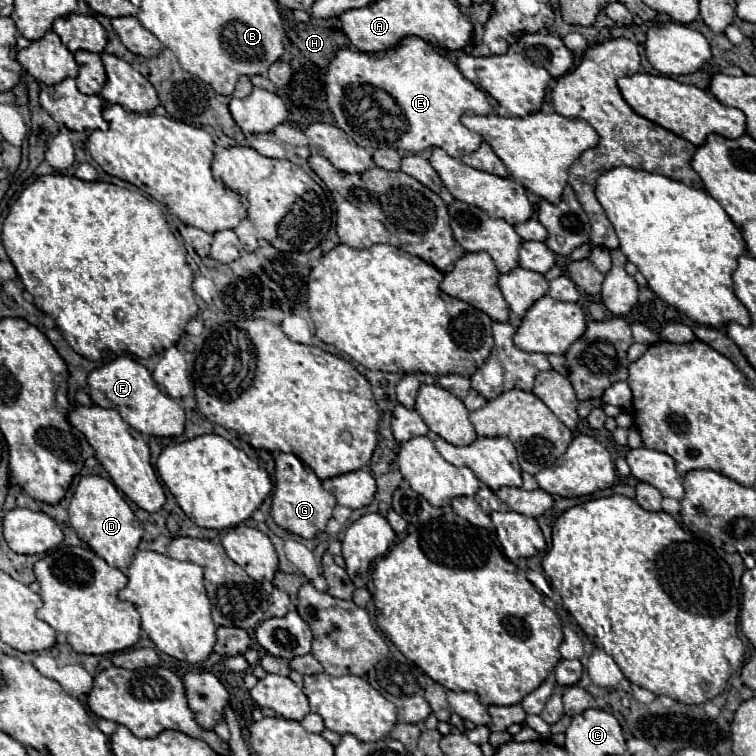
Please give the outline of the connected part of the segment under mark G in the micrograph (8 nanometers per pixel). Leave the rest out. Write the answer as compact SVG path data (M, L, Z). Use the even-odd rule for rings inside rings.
M293 453L277 455L275 459L275 493L273 493L273 505L271 505L271 517L273 521L283 527L285 531L299 535L303 539L313 539L319 533L325 531L327 521L333 517L333 507L337 505L337 499L323 489L319 477L313 473L309 465L305 465L299 457Z

